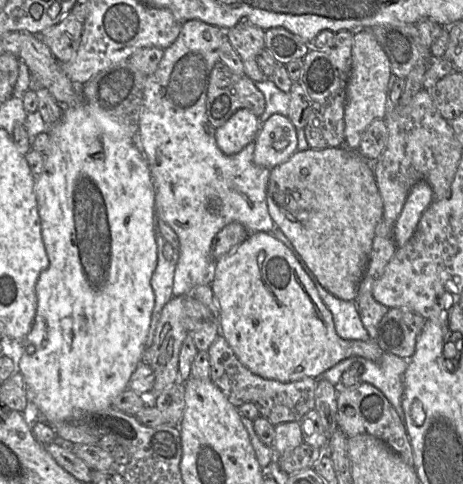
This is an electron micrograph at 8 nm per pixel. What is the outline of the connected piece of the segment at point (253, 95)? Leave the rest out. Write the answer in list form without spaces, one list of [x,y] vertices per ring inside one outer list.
[[[218,61],[209,77],[206,115],[214,129],[223,126],[238,110],[247,109],[260,117],[265,109],[264,95],[246,75],[233,73]]]

